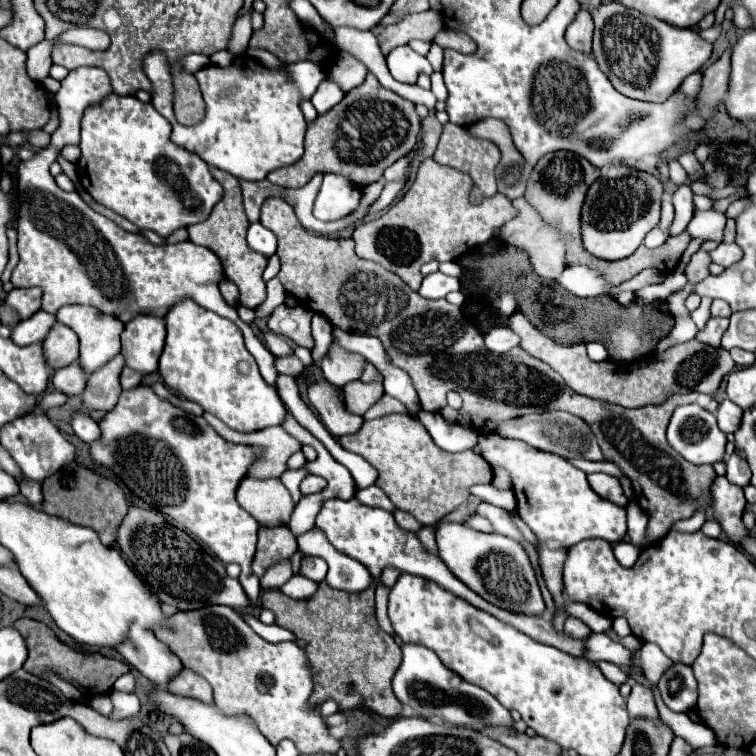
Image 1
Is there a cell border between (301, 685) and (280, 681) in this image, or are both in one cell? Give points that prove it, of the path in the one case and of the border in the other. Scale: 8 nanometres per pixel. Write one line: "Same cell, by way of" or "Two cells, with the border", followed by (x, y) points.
Same cell, by way of (290, 682)

